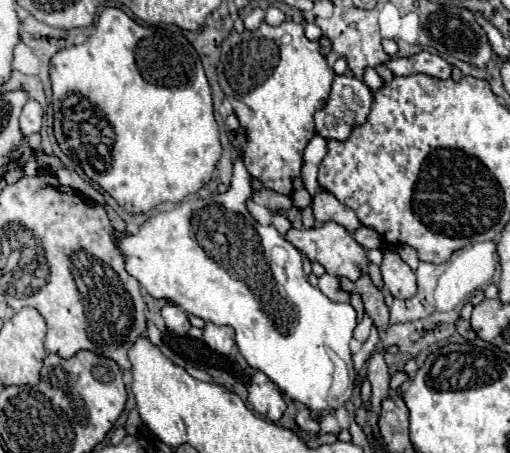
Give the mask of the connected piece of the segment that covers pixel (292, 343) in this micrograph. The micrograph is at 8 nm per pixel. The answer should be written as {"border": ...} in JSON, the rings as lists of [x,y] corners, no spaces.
{"border":[[[238,152],[238,154],[234,156],[234,176],[232,176],[232,184],[230,184],[228,192],[224,192],[224,194],[210,194],[210,196],[198,198],[198,200],[188,198],[188,200],[184,200],[182,204],[178,204],[174,210],[170,210],[170,212],[160,212],[160,214],[156,214],[154,218],[148,218],[148,220],[144,222],[144,226],[140,228],[140,232],[136,232],[136,234],[116,232],[118,242],[120,242],[118,248],[120,248],[122,254],[126,256],[126,270],[148,290],[150,296],[170,300],[170,302],[182,306],[188,314],[200,316],[200,318],[204,318],[206,322],[232,326],[234,332],[236,332],[236,344],[238,344],[240,354],[244,356],[244,360],[246,360],[254,370],[264,372],[264,374],[266,374],[282,392],[286,392],[292,400],[302,402],[302,404],[310,410],[312,418],[320,418],[320,412],[324,412],[324,410],[336,410],[336,408],[344,406],[344,404],[350,400],[350,396],[352,396],[356,372],[354,372],[352,354],[350,354],[348,344],[350,344],[350,340],[352,340],[352,330],[356,328],[356,312],[354,312],[354,308],[352,308],[350,304],[336,304],[336,302],[332,302],[332,300],[326,298],[316,286],[312,286],[312,284],[306,280],[306,276],[304,276],[304,272],[302,272],[302,254],[300,254],[298,248],[292,246],[284,236],[280,236],[276,228],[272,228],[272,226],[262,226],[262,224],[258,224],[258,222],[250,216],[250,212],[246,210],[246,200],[248,200],[250,196],[252,196],[250,174],[248,174],[248,170],[246,170],[246,166],[244,166],[244,156],[242,156],[242,152]]]}

